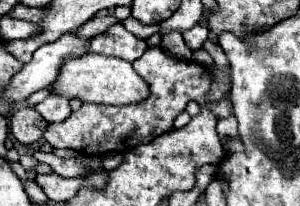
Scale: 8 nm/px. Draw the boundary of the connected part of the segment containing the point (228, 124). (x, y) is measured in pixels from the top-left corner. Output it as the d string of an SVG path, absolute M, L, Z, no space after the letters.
M227 117L227 119L219 119L217 123L217 133L219 139L239 139L239 131L237 131L237 119L235 117Z

